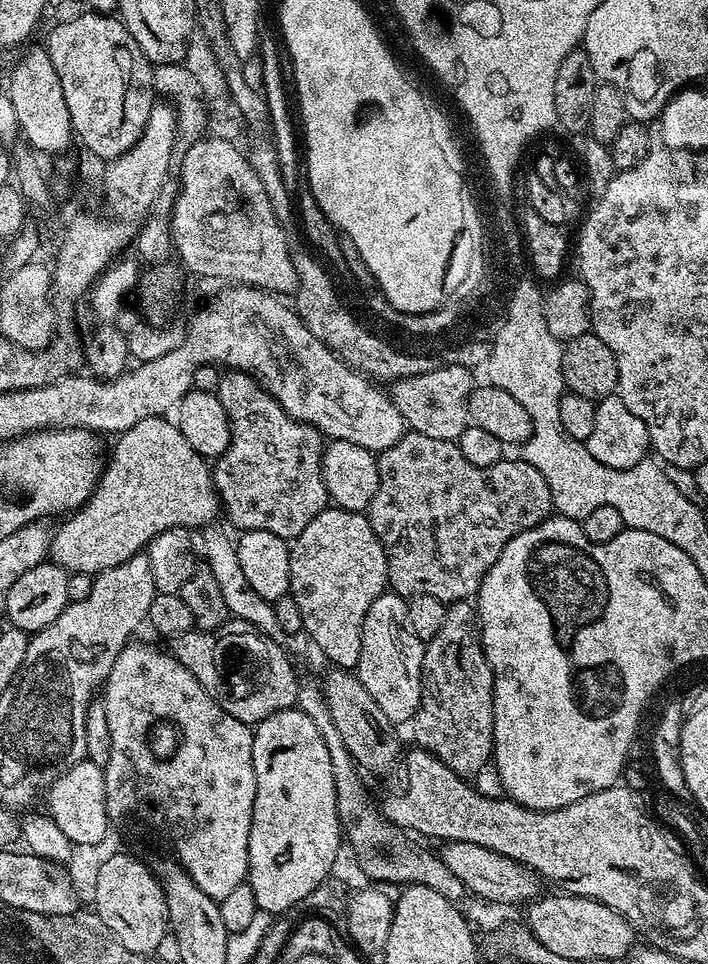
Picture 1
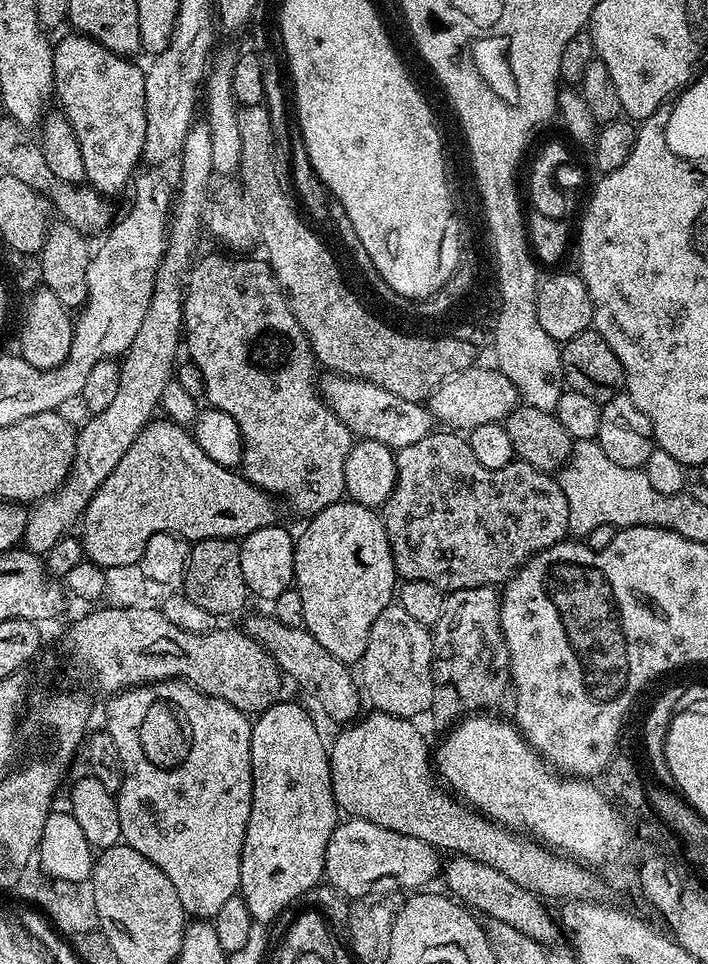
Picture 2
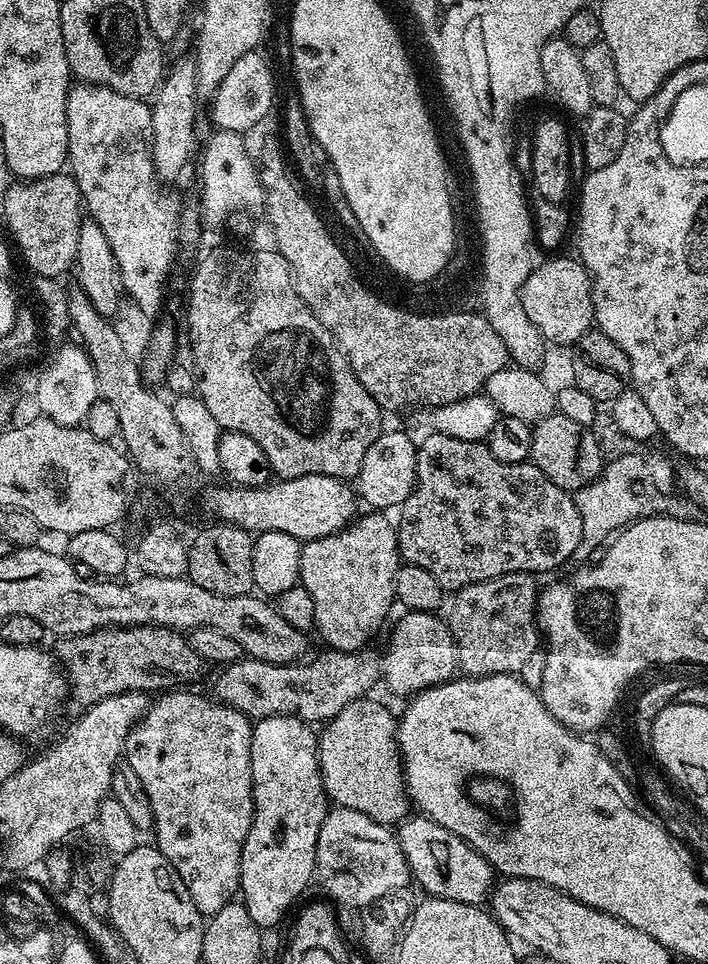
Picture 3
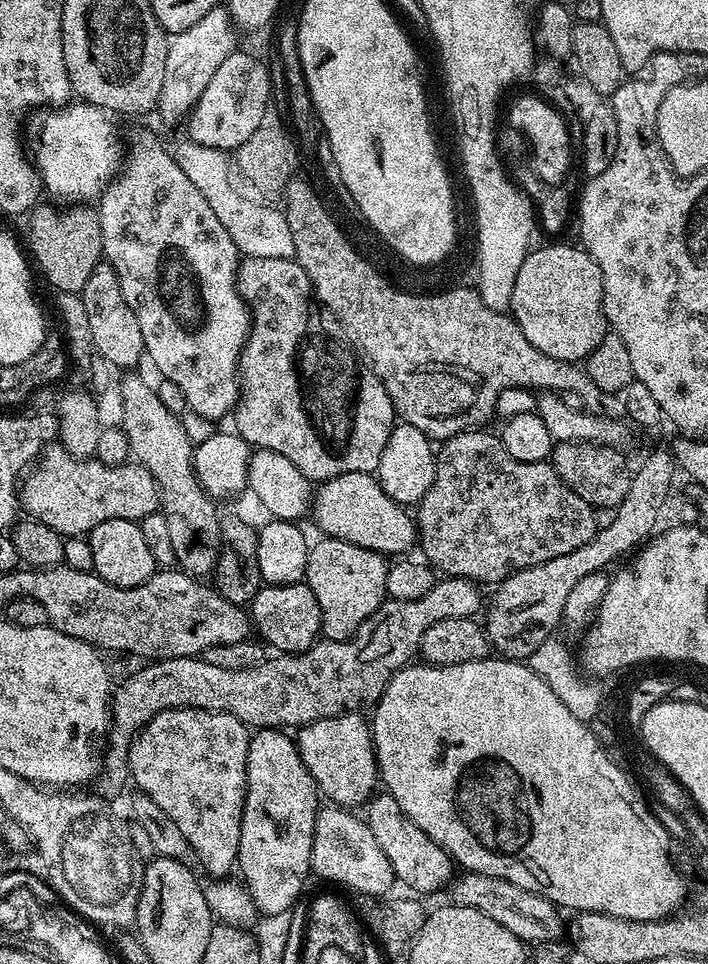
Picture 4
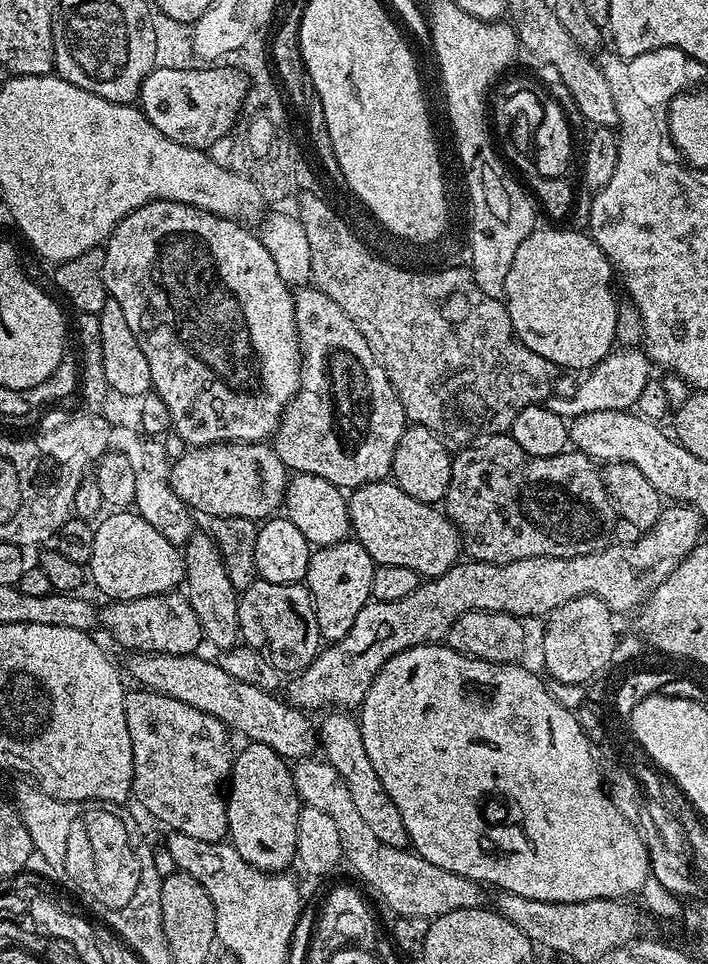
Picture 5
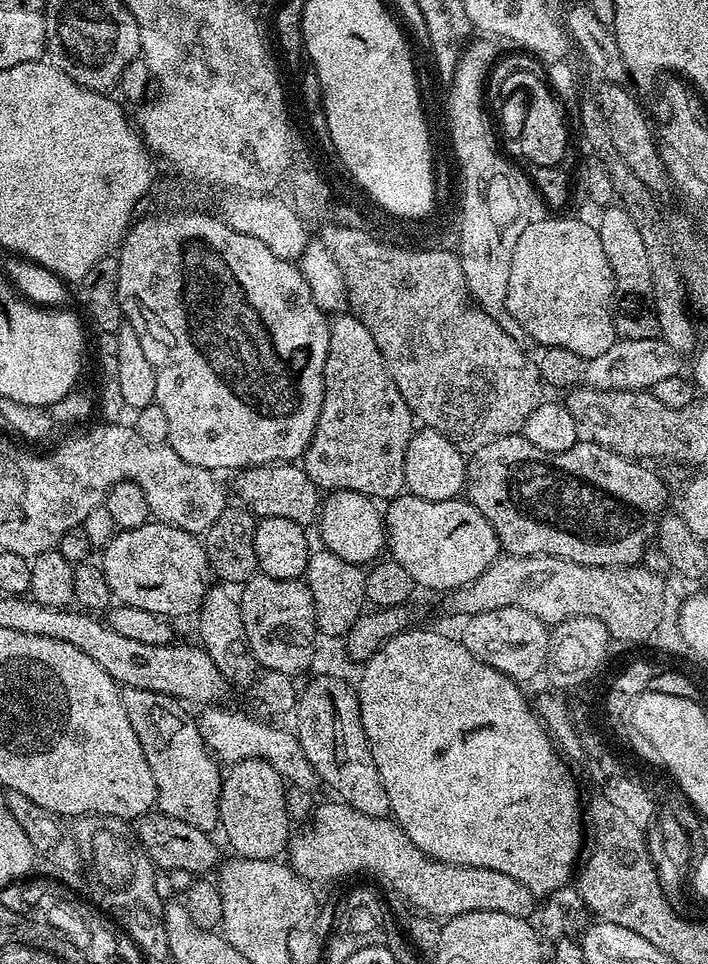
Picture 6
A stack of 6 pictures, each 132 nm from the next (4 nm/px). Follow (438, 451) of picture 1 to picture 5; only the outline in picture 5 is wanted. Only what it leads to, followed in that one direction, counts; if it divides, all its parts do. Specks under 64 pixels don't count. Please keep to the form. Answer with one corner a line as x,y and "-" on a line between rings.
510,434
485,436
453,455
450,486
442,501
442,511
460,531
463,551
471,559
491,564
518,562
522,558
574,558
594,554
608,547
613,539
612,527
618,524
616,507
606,494
597,461
575,450
538,458
526,454

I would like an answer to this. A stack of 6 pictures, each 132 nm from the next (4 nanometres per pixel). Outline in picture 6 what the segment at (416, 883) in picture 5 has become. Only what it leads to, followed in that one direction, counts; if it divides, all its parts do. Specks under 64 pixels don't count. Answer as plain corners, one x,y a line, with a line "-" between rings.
208,706
198,716
200,733
209,752
213,753
217,761
231,766
240,760
265,760
278,770
281,778
293,788
301,788
307,792
315,793
316,787
321,787
320,776
310,766
306,754
302,750
302,742
298,742
295,731
284,728
275,728
272,724
263,724
244,712
231,712
224,706

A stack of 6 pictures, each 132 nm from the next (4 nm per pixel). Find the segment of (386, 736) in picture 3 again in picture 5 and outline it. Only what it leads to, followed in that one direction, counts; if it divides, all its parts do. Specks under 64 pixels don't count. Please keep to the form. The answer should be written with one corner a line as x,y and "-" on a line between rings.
132,652
129,655
128,672
137,680
141,689
160,692
218,718
233,733
241,732
245,741
270,746
289,762
305,760
318,744
318,732
307,720
305,713
295,704
265,688
250,686
250,682
238,682
222,670
215,659
203,660
200,654
179,656
157,652

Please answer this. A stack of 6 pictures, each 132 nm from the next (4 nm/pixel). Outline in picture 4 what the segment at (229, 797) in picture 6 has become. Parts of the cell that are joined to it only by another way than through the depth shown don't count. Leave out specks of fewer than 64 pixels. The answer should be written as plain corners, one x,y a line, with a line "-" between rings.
261,728
251,733
246,754
246,786
239,879
256,904
257,913
276,915
291,909
301,899
304,879
310,876
318,789
298,754
295,739
278,728

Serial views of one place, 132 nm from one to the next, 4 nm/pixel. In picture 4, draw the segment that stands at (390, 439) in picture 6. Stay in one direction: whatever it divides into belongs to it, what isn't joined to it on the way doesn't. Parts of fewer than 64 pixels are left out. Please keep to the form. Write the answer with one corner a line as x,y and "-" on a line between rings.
246,256
241,259
236,268
236,289
245,304
248,305
250,313
248,337
244,343
244,349
240,351
238,369
240,394
234,409
236,435
241,436
253,449
274,450
274,454
282,454
284,457
290,458
290,462
294,462
294,466
298,466
298,470
302,470
304,477
313,482
323,482
338,474
350,474
351,472
375,473
378,462
382,458
382,450
386,450
386,438
390,438
393,428
398,423
396,411
390,402
390,394
386,394
386,386
382,386
380,379
372,373
372,369
362,362
361,357
339,335
336,337
324,325
323,318
316,313
317,305
314,303
312,283
306,270
302,270
302,266
294,258
287,260
286,258
250,258

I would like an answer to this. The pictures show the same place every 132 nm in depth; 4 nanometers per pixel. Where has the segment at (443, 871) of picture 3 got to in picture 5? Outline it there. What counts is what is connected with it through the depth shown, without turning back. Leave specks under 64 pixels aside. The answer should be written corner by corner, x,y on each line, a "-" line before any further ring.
332,710
321,724
318,724
318,744
324,752
323,759
328,761
338,774
344,776
346,786
350,790
350,798
354,798
354,810
362,814
366,826
386,846
408,848
408,835
402,826
402,818
398,814
398,806
390,802
390,794
386,794
386,786
378,778
374,765
370,762
370,754
366,754
366,746
362,746
360,725
355,715
344,710

